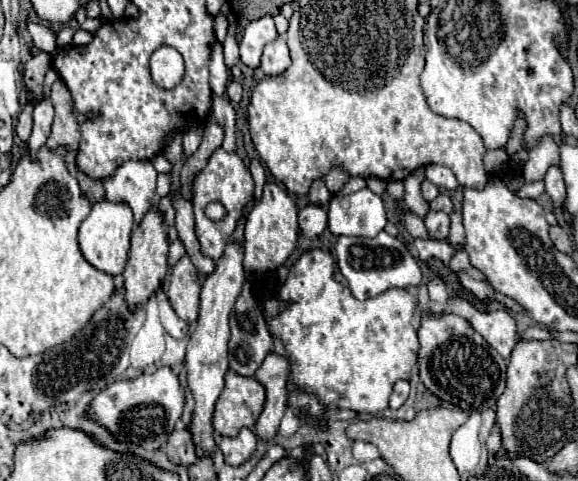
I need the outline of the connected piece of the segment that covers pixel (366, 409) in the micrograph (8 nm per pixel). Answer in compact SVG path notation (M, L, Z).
M313 249L293 265L287 281L279 289L281 299L293 299L279 317L267 319L271 335L285 343L287 355L291 357L291 379L303 393L317 393L319 401L329 409L351 409L355 413L379 413L389 407L389 395L397 379L409 379L417 365L417 329L413 329L413 315L417 299L409 289L385 291L375 299L359 301L351 295L349 287L341 285L333 277L333 255L329 251Z

